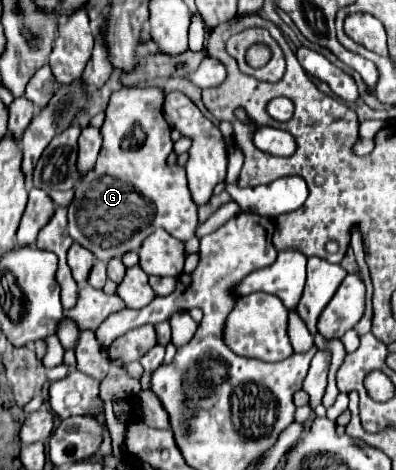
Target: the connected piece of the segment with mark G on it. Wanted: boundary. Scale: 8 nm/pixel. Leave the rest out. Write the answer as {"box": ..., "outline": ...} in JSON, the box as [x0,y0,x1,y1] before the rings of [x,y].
{"box":[68,87,198,263],"outline":[[[122,87],[110,97],[108,109],[106,109],[106,121],[102,125],[102,149],[98,155],[98,161],[92,171],[84,175],[84,179],[78,183],[74,191],[74,199],[70,203],[70,223],[68,233],[70,237],[82,245],[84,249],[92,251],[96,259],[108,263],[114,257],[122,257],[128,251],[138,251],[142,241],[154,233],[156,229],[168,231],[172,237],[184,241],[188,253],[198,253],[198,239],[196,239],[196,227],[198,227],[198,207],[192,203],[192,197],[188,195],[188,183],[186,183],[186,169],[168,169],[168,155],[172,153],[186,153],[190,149],[190,137],[180,137],[176,143],[170,139],[170,125],[166,123],[162,115],[162,103],[164,95],[158,87],[148,89],[126,89]]]}

